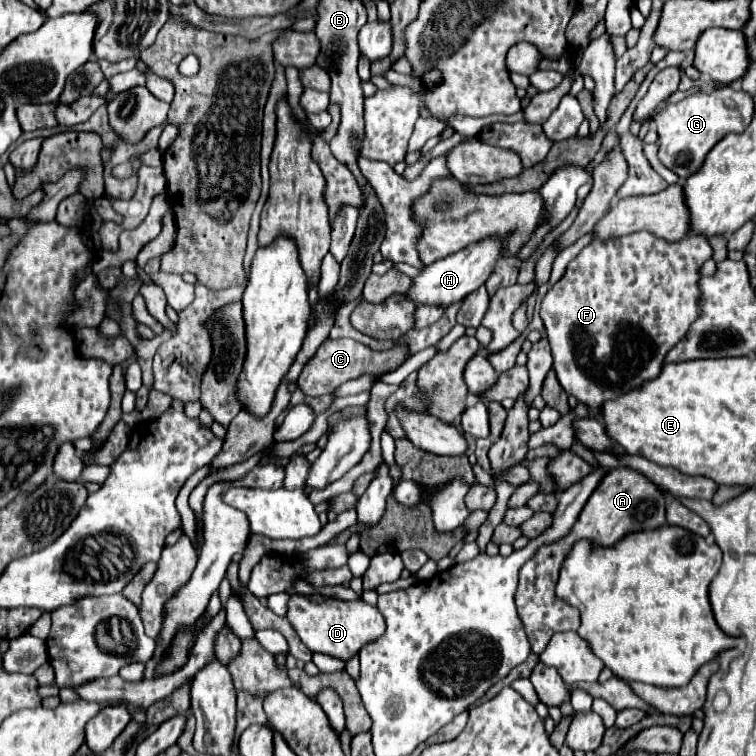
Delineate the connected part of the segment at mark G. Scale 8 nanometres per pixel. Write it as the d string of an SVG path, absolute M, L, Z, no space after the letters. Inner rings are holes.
M721 87L711 93L699 91L675 105L667 105L655 117L659 131L659 157L663 165L675 171L681 179L691 177L697 169L701 169L707 153L715 147L715 143L719 143L729 131L743 133L747 129L753 111L753 97L745 91L735 91L733 87Z

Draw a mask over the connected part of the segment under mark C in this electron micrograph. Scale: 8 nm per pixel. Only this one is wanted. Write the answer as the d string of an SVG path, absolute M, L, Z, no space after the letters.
M325 339L321 347L317 349L317 355L313 355L307 365L303 367L297 385L299 389L309 395L309 397L321 397L333 393L341 383L357 379L361 375L379 375L379 373L389 373L401 367L407 361L409 353L407 347L393 347L387 351L373 351L365 347L363 343L357 343L353 339Z

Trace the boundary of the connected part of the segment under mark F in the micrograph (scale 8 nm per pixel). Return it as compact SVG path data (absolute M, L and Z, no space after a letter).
M641 231L641 233L623 235L623 237L613 237L613 239L607 239L607 241L593 241L567 265L565 275L547 291L547 295L541 301L541 319L543 319L545 331L547 331L547 339L549 339L551 351L553 351L553 361L555 361L553 369L557 373L557 379L559 379L561 387L569 395L579 399L583 405L587 405L591 417L599 417L601 415L601 405L605 401L619 399L621 395L629 393L631 389L641 387L645 381L651 381L661 373L663 359L665 359L667 351L673 349L683 339L683 335L687 333L691 323L699 317L699 299L701 299L701 291L699 291L701 275L699 275L699 269L707 259L711 259L711 255L713 255L713 249L711 249L709 241L703 239L703 235L687 235L685 239L671 243L671 241L665 241L665 239L657 237L657 235L651 235L649 231Z

